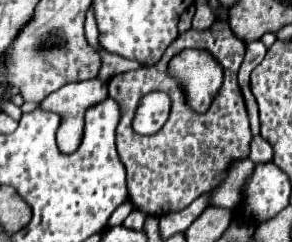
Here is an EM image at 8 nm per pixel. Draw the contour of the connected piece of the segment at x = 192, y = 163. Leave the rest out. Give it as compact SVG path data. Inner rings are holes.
M217 19L205 31L189 29L187 33L181 33L169 45L169 51L165 51L159 65L119 73L109 81L109 95L113 95L113 99L121 105L123 113L121 125L117 127L117 151L127 169L129 199L137 209L143 209L145 213L181 211L189 205L189 201L195 201L199 195L207 193L221 179L223 169L227 167L229 161L243 159L249 155L249 141L251 141L249 117L237 83L237 71L243 63L243 57L245 57L245 43L237 39L237 35L233 35L227 21ZM187 47L201 47L207 49L209 53L215 53L217 61L223 63L225 69L223 87L212 101L209 111L203 115L189 111L177 82L169 79L167 75L169 59ZM151 91L163 91L171 97L171 113L169 121L161 127L161 131L143 137L137 135L131 125L139 101Z

